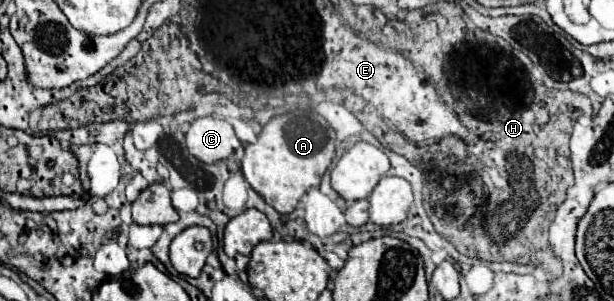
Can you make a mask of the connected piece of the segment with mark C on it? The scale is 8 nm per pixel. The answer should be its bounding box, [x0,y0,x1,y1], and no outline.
[186,116,242,164]

